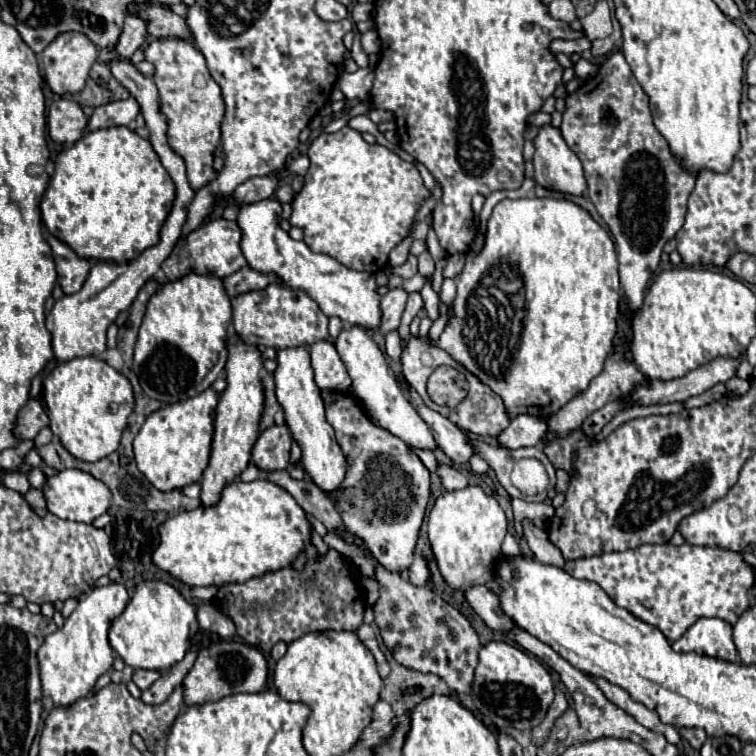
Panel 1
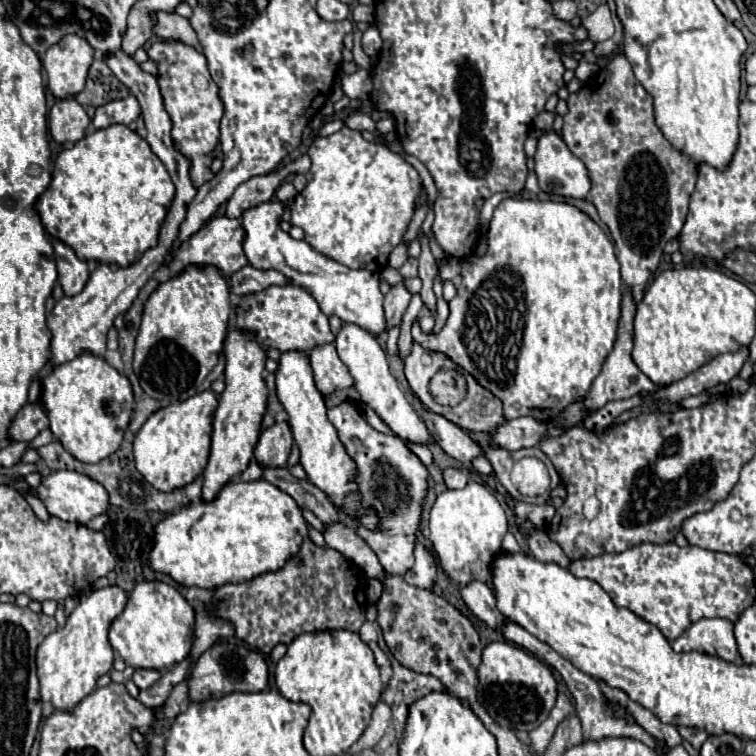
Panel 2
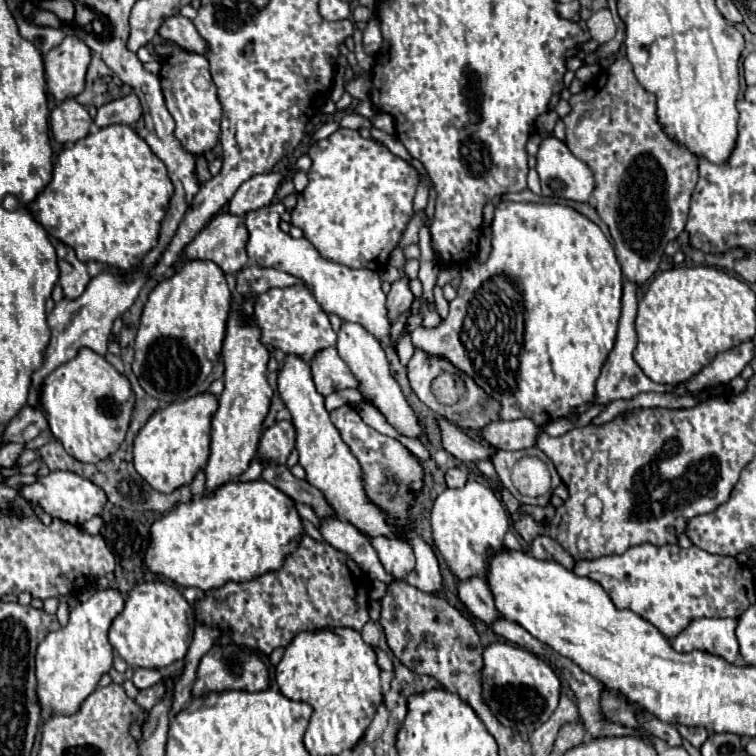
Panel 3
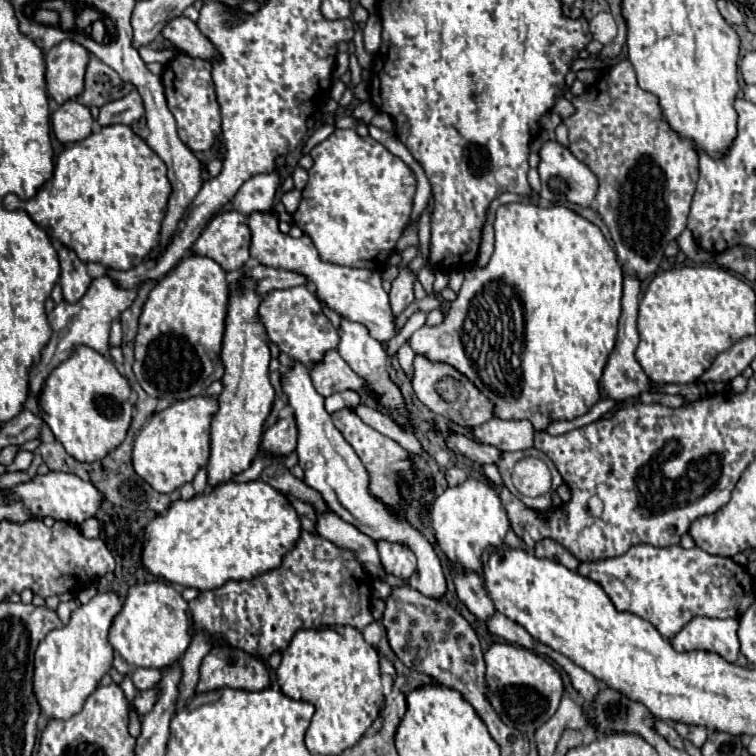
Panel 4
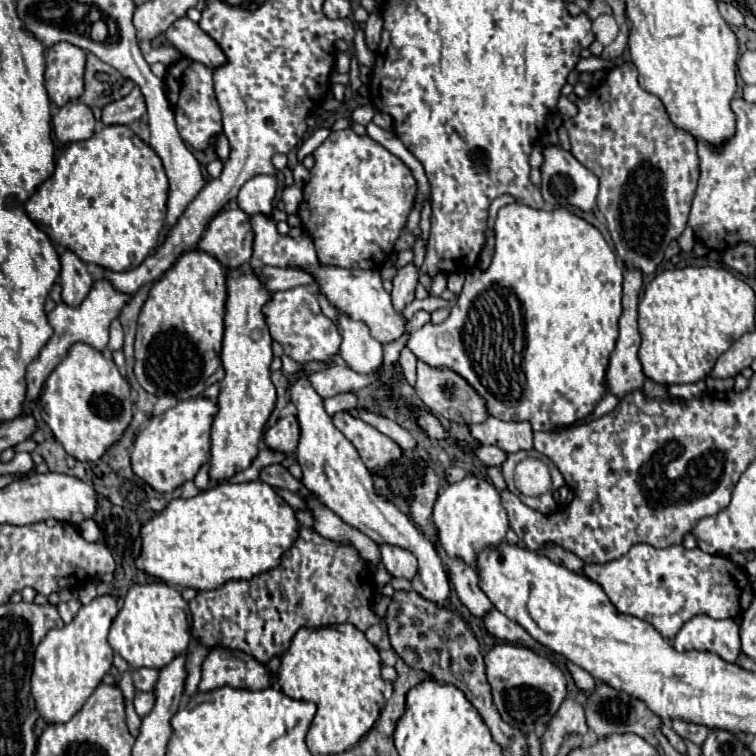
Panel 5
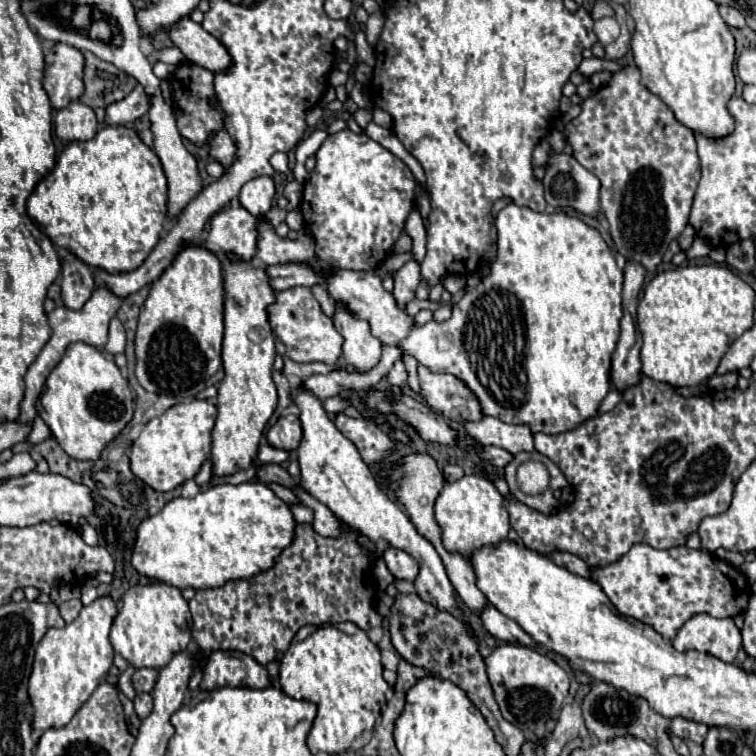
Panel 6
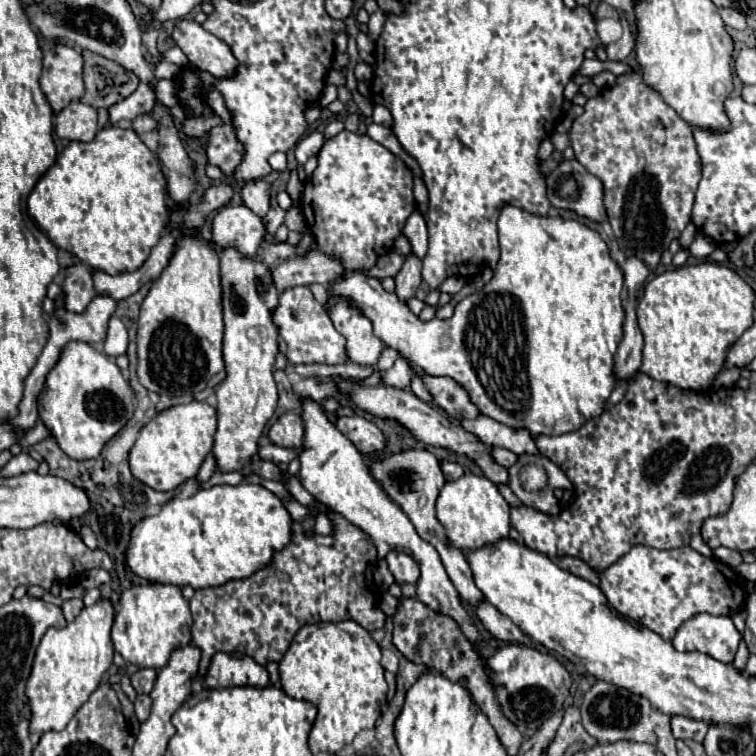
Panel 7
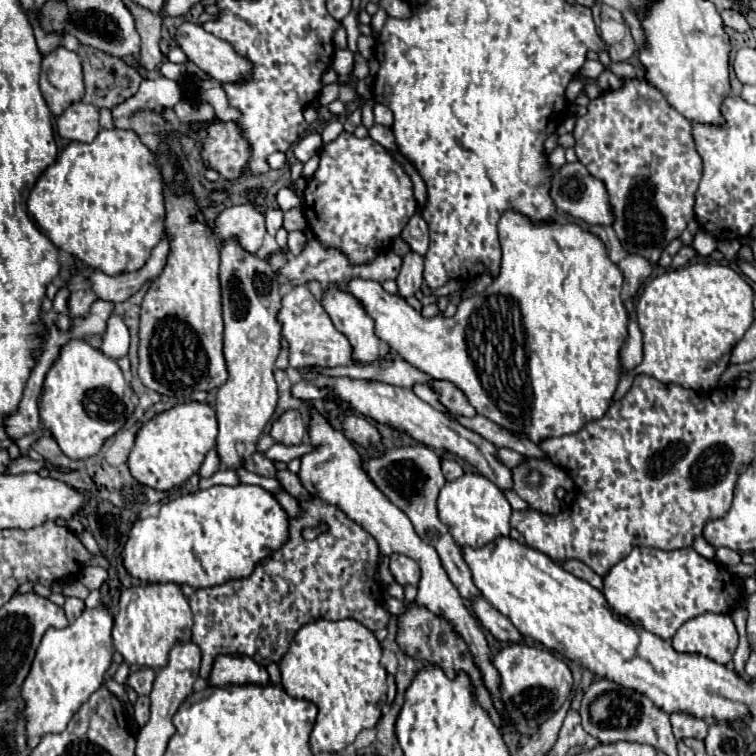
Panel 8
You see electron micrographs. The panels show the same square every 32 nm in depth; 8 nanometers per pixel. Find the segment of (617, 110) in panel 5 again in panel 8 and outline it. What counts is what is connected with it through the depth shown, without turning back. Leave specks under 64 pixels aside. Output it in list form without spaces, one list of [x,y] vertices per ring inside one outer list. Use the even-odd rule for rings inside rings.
[[[626,78],[618,90],[602,92],[590,100],[588,112],[576,120],[572,136],[576,140],[574,150],[578,162],[606,186],[608,202],[616,216],[612,228],[622,248],[626,254],[644,256],[656,266],[664,248],[678,238],[694,218],[694,196],[702,178],[702,160],[692,140],[692,124],[664,100],[660,90],[640,78]]]

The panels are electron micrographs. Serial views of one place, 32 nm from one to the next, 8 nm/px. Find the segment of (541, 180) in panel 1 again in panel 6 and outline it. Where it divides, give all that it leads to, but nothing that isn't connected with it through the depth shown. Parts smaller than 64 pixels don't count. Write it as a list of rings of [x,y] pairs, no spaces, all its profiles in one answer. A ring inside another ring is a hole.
[[[552,150],[548,154],[548,162],[546,162],[546,174],[542,178],[544,184],[544,198],[550,206],[554,208],[576,208],[582,214],[588,216],[598,216],[600,214],[600,180],[588,172],[574,156],[566,154],[566,152],[556,152]]]

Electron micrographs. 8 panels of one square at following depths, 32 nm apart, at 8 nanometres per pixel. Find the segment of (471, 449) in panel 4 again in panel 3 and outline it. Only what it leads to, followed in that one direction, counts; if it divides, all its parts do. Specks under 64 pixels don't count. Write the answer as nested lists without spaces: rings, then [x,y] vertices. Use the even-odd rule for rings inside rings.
[[[444,418],[438,420],[438,428],[440,428],[444,450],[462,462],[490,458],[494,452],[492,446],[484,446],[484,444],[472,440],[466,432],[462,432],[458,426],[454,426],[452,422],[448,422]]]

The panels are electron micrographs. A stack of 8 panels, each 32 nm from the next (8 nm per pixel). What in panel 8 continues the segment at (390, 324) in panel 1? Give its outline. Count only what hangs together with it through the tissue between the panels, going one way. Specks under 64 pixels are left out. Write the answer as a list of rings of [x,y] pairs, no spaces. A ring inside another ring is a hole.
[[[408,252],[404,256],[402,270],[400,270],[398,278],[396,278],[400,298],[410,298],[410,296],[416,294],[416,290],[420,290],[422,270],[424,270],[424,258],[418,256],[416,252]]]

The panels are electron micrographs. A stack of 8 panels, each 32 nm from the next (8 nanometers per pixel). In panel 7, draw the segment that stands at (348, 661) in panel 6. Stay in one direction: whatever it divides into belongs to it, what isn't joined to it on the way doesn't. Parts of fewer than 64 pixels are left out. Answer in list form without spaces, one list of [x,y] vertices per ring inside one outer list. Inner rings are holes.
[[[352,620],[306,624],[300,628],[280,662],[280,682],[288,696],[308,700],[318,708],[308,738],[312,754],[338,754],[344,746],[352,744],[360,730],[374,728],[388,692],[380,664],[380,646],[370,638],[368,630]]]

